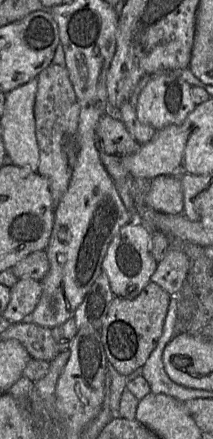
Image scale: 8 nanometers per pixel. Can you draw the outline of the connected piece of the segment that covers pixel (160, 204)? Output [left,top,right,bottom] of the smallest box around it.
[146,175,183,213]

